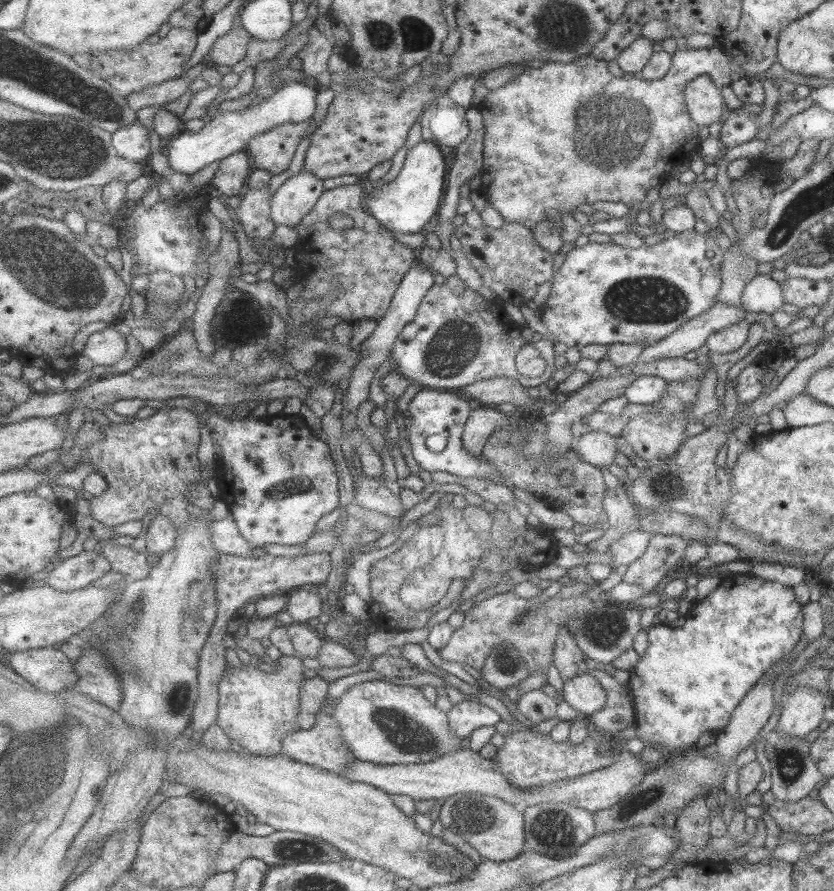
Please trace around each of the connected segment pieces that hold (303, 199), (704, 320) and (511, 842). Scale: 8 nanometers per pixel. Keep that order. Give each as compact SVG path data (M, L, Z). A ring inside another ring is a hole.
M302 169L296 176L287 179L278 191L273 195L272 199L272 217L279 225L298 226L302 223L303 217L309 214L321 196L326 192L324 180L315 176L313 172L307 172Z
M716 302L713 303L705 312L700 315L694 316L688 322L685 322L681 327L675 329L673 333L665 338L653 343L652 345L647 345L641 352L639 352L638 357L633 363L649 362L650 360L656 358L675 358L683 356L691 356L692 353L699 348L706 341L707 336L727 327L737 323L739 320L747 320L746 318L748 312L745 312L742 304L741 307L737 305L730 305L729 303Z
M461 793L448 796L442 801L439 808L439 822L442 828L447 828L451 832L458 834L471 848L474 848L481 856L482 860L504 861L514 859L521 851L525 850L523 817L521 812L517 812L513 806L504 802L496 796L483 796L477 793Z

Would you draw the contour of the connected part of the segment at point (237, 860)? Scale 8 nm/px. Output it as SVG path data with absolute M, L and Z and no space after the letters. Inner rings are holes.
M235 831L228 842L222 846L220 856L216 860L218 872L236 870L245 860L257 858L270 866L285 864L301 864L302 862L339 862L346 856L324 838L306 835L295 831L277 831L267 836L252 836Z

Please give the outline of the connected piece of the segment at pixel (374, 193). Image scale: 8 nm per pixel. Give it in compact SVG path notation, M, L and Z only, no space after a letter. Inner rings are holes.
M420 140L414 147L406 151L404 163L396 178L378 188L365 190L365 212L375 217L385 229L415 234L422 232L423 224L434 219L443 194L443 178L445 178L445 162L434 142Z

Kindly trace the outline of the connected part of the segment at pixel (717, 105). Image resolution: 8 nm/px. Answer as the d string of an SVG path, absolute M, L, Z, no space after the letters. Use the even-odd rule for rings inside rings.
M706 75L689 81L683 89L683 98L690 120L700 128L720 121L726 108L720 90Z

